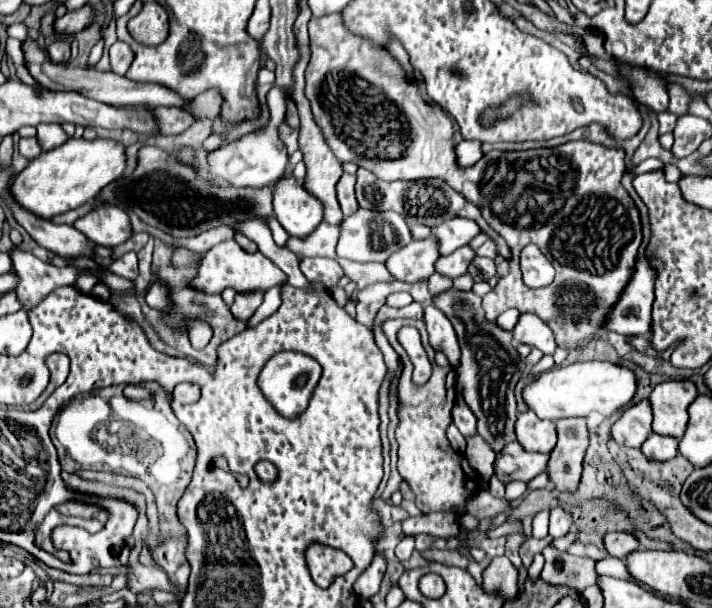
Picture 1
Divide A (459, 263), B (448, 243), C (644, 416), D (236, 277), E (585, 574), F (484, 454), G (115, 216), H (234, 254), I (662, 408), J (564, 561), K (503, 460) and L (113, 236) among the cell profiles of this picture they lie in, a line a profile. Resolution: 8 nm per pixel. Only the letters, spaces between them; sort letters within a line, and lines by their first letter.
A
B
C
D H
E J
F
G L
I
K

